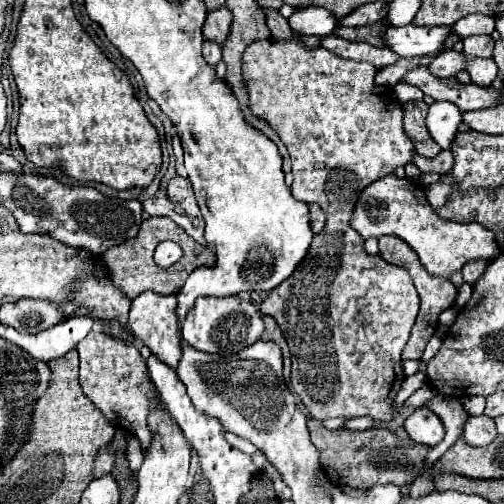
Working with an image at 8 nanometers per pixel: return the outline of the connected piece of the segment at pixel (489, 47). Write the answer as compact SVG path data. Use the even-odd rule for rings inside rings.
M475 35L463 41L463 55L467 59L475 57L491 57L493 55L493 39L489 35Z

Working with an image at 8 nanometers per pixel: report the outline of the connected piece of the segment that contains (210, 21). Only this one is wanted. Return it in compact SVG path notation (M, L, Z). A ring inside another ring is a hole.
M221 7L207 15L207 21L203 25L203 37L207 41L215 41L223 45L223 41L227 41L229 25L231 25L231 13L225 7Z

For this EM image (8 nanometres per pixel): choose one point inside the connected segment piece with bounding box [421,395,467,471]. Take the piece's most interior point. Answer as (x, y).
(450, 411)

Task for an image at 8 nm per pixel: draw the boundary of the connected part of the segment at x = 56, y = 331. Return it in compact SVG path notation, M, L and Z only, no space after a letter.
M75 315L75 317L61 321L57 327L51 327L51 329L37 333L37 335L19 333L15 329L1 325L1 337L19 345L35 359L49 363L51 359L57 359L59 355L69 353L81 339L85 339L87 333L91 331L93 323L95 321L91 317Z

